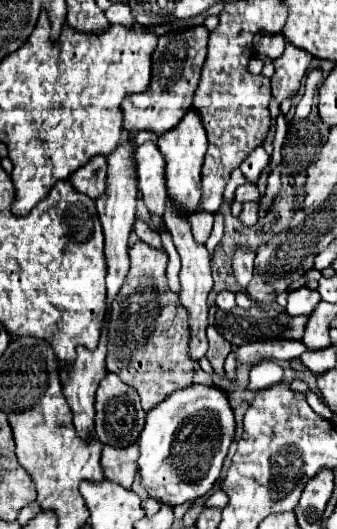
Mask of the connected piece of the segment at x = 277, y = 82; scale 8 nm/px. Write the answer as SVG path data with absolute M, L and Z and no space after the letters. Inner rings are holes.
M286 45L284 55L274 59L274 65L276 73L272 75L272 95L278 103L282 103L284 99L294 97L298 93L302 79L312 65L312 57L302 49Z

